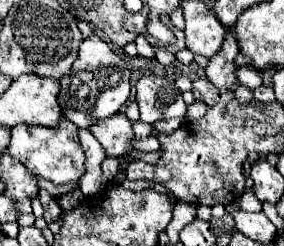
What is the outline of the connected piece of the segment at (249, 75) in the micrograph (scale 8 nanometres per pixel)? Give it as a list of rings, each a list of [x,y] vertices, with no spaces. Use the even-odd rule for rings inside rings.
[[[241,67],[241,69],[237,71],[237,75],[239,75],[239,83],[241,83],[241,85],[245,85],[245,87],[249,87],[249,89],[261,87],[261,75],[259,75],[259,71],[255,71],[255,69],[251,69],[251,67]]]

